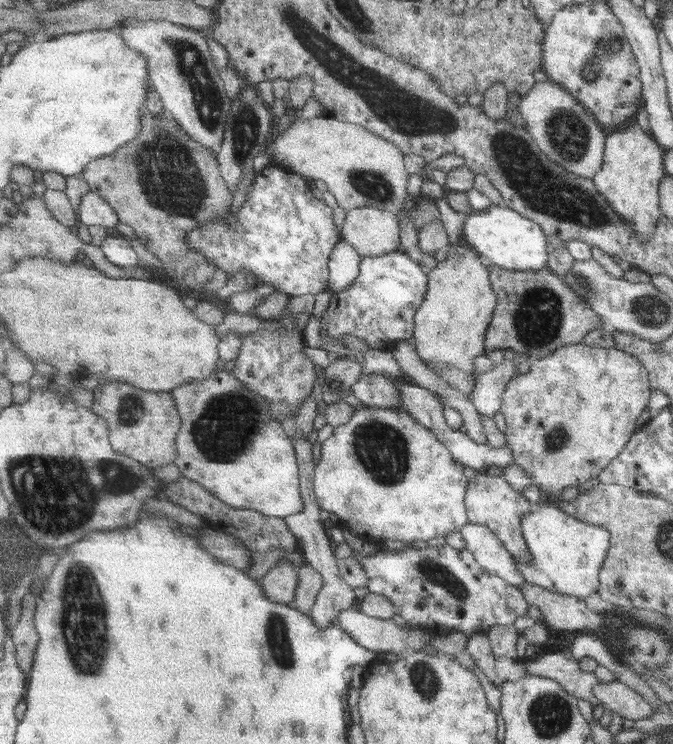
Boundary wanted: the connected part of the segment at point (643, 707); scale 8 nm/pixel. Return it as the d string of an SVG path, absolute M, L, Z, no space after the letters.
M616 680L593 686L591 693L605 712L616 712L623 719L643 720L655 712L639 693Z

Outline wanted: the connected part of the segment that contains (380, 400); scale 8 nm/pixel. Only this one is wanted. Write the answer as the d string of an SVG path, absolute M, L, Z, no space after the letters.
M362 374L353 386L353 395L364 405L379 408L401 409L401 389L397 387L398 379L387 378L381 374Z

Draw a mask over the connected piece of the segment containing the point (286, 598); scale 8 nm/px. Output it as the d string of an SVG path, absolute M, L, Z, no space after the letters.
M281 558L275 567L266 571L260 584L271 601L292 604L299 586L299 567Z

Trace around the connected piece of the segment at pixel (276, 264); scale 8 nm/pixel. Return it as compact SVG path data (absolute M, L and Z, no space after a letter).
M268 165L255 174L254 184L249 190L239 212L229 214L219 222L209 222L203 228L187 232L187 241L191 249L207 255L217 263L217 268L225 270L231 276L238 271L249 271L263 284L273 286L276 291L284 292L292 297L319 294L329 289L329 261L335 246L339 244L342 233L339 233L333 220L333 207L321 198L311 194L311 186L304 182L301 175L293 173L281 166Z

